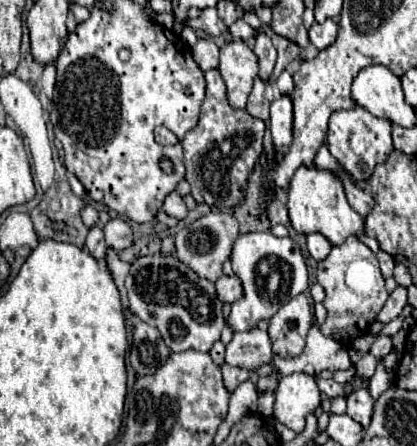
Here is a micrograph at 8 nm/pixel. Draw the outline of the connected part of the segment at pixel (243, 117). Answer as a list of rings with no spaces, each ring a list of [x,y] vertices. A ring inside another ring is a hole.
[[[206,70],[206,96],[200,108],[198,126],[188,130],[184,146],[184,164],[186,164],[186,182],[192,188],[192,196],[198,204],[208,206],[234,206],[242,200],[242,190],[252,174],[256,160],[262,154],[264,122],[250,116],[246,110],[236,110],[226,100],[224,80],[218,70]]]

